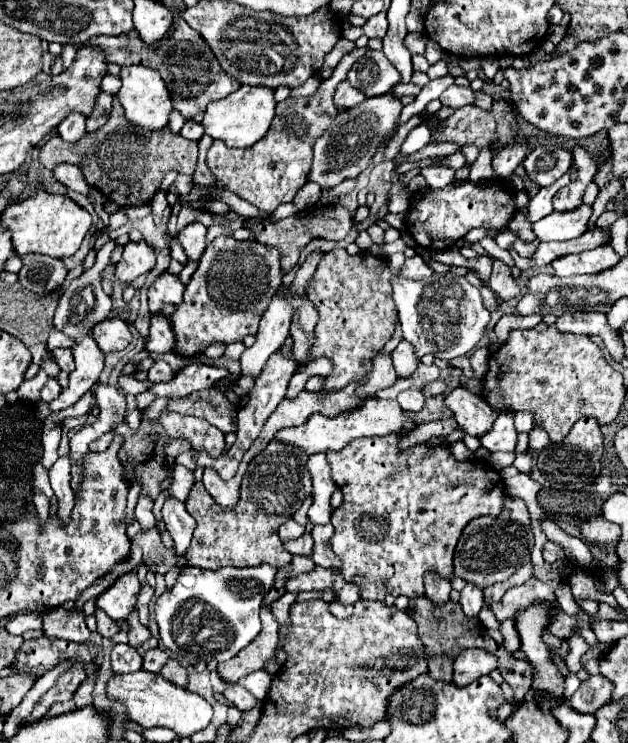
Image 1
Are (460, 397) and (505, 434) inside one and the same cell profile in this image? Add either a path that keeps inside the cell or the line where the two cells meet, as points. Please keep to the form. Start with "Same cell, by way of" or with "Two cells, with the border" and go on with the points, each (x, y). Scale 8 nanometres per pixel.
Two cells, with the border (480, 439), (481, 436), (492, 430), (492, 425), (495, 423), (496, 417), (499, 416), (500, 412)

